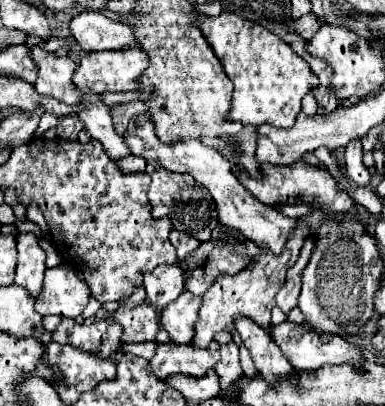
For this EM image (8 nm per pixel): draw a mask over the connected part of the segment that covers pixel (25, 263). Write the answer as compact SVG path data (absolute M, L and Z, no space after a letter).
M32 232L18 234L18 266L16 284L26 288L34 298L42 290L42 280L46 272L46 252L40 248L38 238Z

